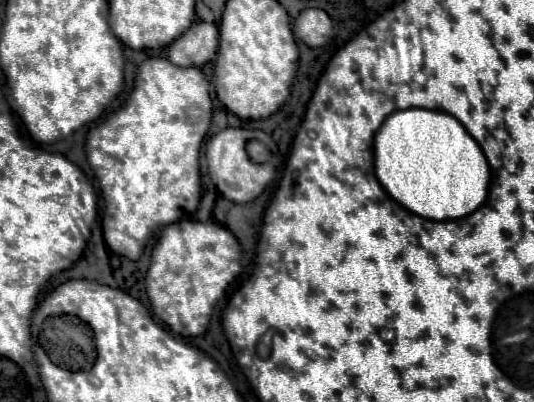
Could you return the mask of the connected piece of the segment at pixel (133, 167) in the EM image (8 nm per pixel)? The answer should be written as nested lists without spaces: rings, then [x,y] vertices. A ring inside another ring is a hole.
[[[164,57],[146,59],[140,65],[134,81],[136,85],[126,105],[116,113],[112,113],[104,123],[88,131],[86,153],[88,153],[88,163],[98,179],[100,191],[104,179],[104,195],[102,195],[104,239],[114,253],[138,261],[144,249],[144,241],[156,229],[180,221],[182,217],[190,217],[198,208],[203,192],[198,157],[200,157],[200,143],[212,119],[212,101],[208,93],[208,81],[198,67],[178,67]],[[192,105],[200,105],[200,109],[206,115],[200,123],[188,123],[184,117],[186,109]]]

